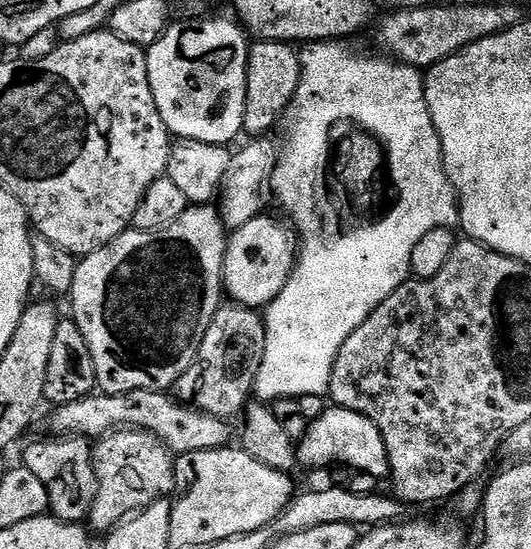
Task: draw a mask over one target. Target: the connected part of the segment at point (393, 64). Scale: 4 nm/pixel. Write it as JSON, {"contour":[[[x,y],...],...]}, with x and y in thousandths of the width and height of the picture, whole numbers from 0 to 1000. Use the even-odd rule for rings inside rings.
{"contour":[[[642,73],[625,77],[591,77],[573,86],[567,98],[567,151],[552,177],[552,191],[540,202],[535,217],[537,244],[544,253],[537,266],[527,268],[518,299],[518,313],[507,330],[510,361],[524,368],[540,388],[552,390],[554,404],[550,417],[563,432],[563,461],[559,485],[548,495],[533,532],[497,559],[495,577],[499,583],[499,632],[495,634],[495,656],[488,663],[488,678],[480,685],[476,718],[490,730],[512,736],[524,725],[563,727],[571,721],[612,721],[620,714],[620,694],[631,656],[638,648],[638,634],[744,532],[761,514],[774,505],[774,457],[782,444],[789,444],[791,434],[812,415],[859,413],[864,404],[864,370],[861,348],[855,346],[849,328],[838,311],[834,299],[834,277],[827,262],[827,240],[819,240],[819,226],[812,219],[812,204],[804,197],[800,180],[800,146],[795,129],[782,120],[768,120],[763,113],[751,113],[733,102],[718,106],[693,106],[687,98],[670,98],[669,93]]]}

